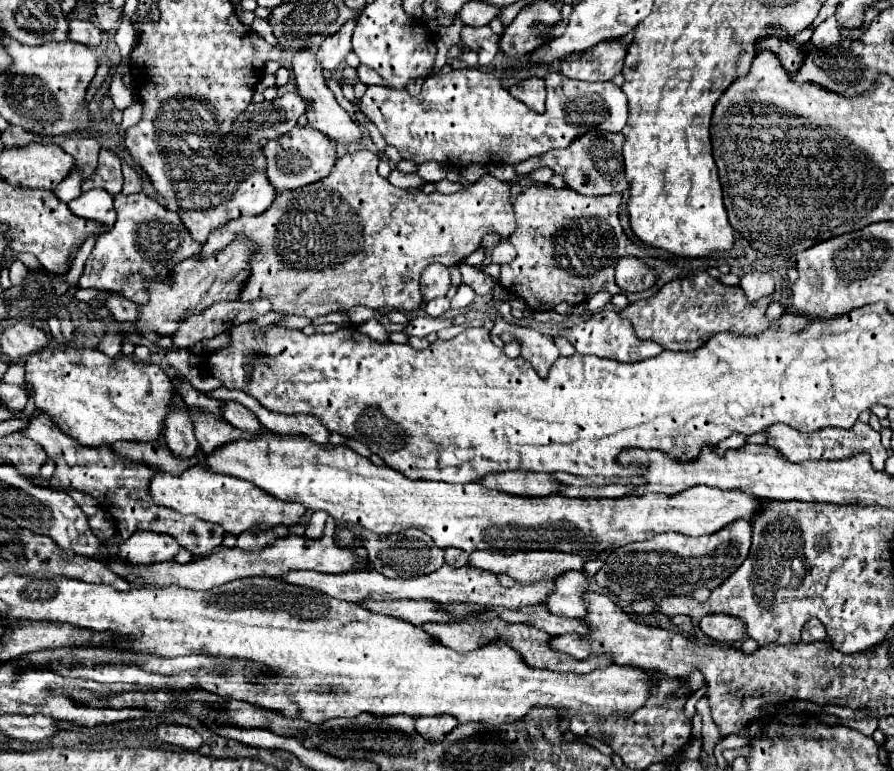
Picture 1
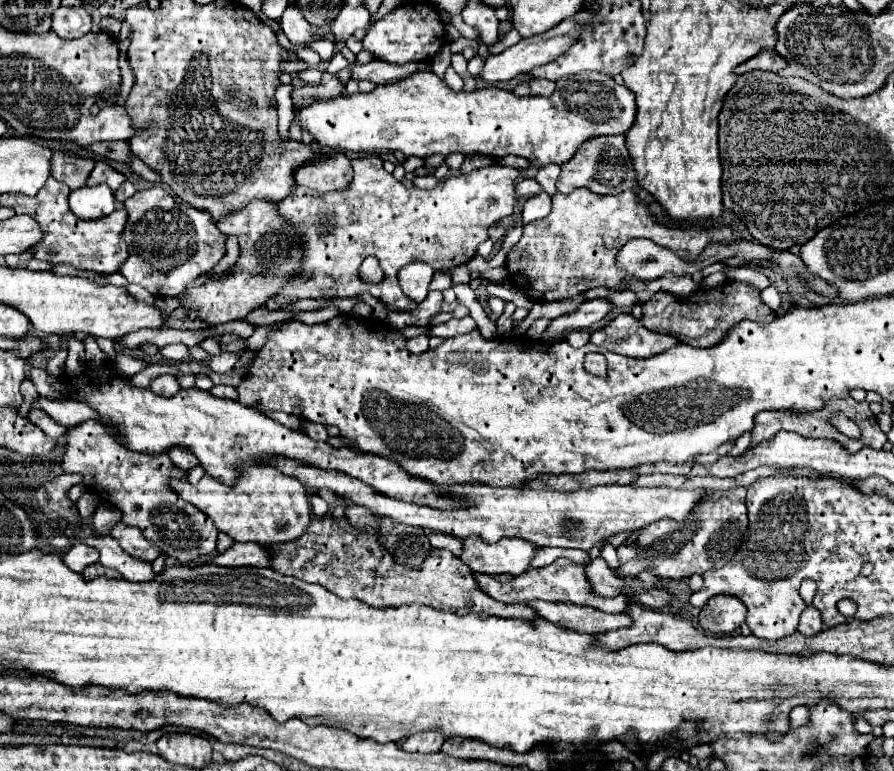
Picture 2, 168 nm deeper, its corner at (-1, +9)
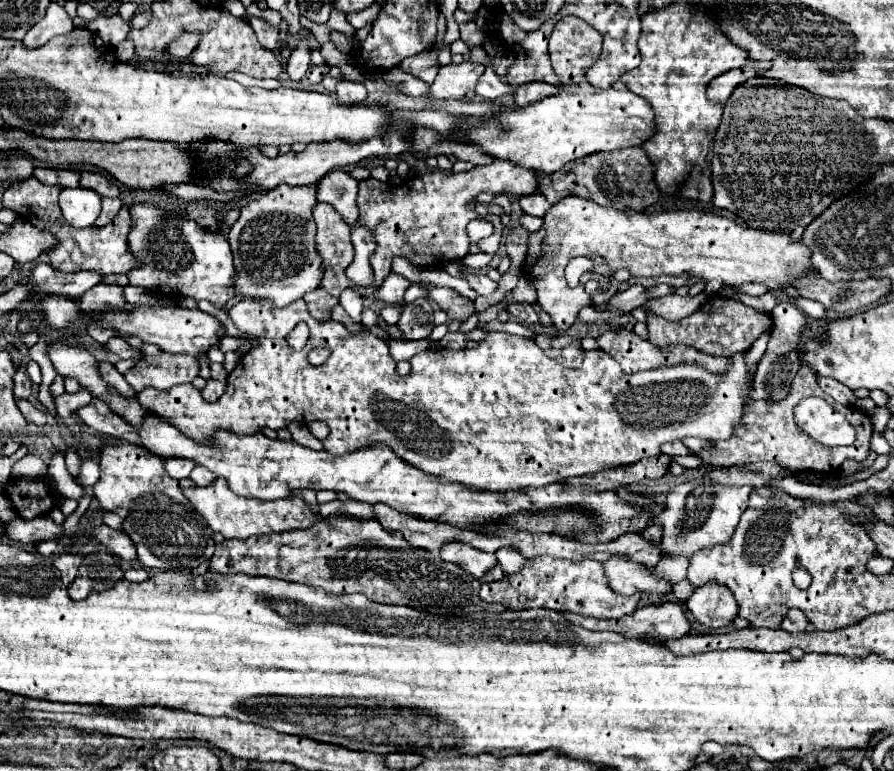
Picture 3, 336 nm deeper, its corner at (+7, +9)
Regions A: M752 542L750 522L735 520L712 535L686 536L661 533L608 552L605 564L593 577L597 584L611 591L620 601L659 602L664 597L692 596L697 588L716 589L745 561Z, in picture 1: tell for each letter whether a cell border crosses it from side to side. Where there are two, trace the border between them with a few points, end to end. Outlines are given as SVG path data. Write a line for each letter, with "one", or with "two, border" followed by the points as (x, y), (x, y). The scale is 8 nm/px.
A: one

